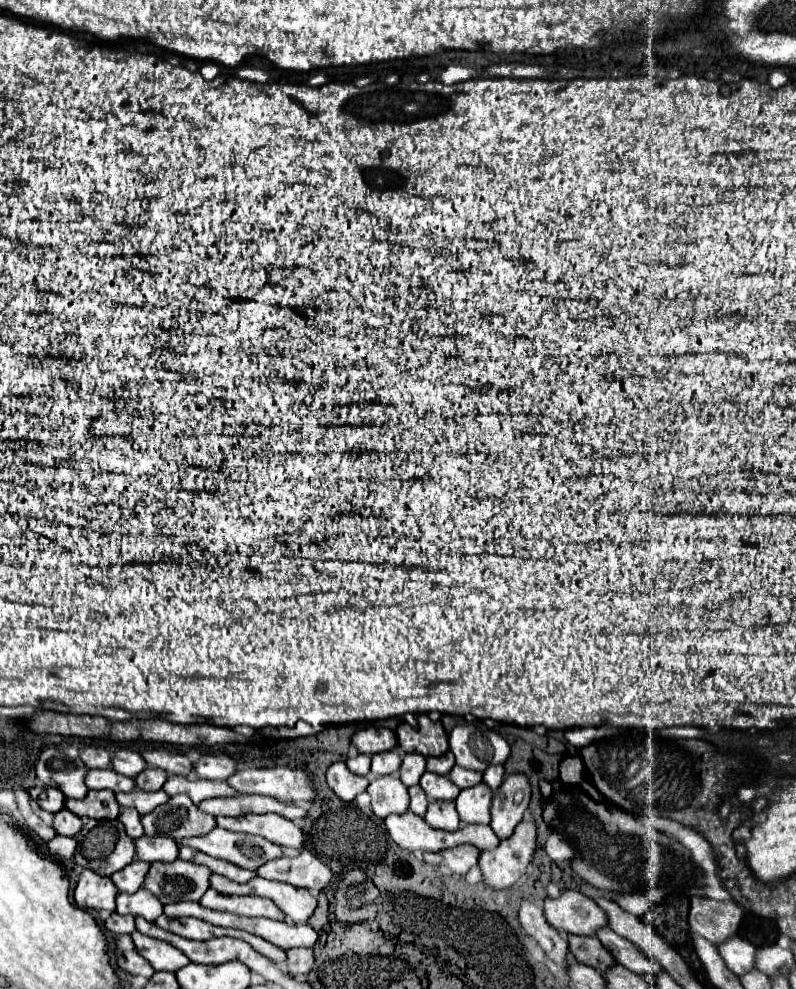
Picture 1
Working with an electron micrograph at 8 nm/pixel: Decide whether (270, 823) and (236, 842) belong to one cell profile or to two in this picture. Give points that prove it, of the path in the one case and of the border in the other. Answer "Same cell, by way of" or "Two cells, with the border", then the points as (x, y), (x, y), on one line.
Two cells, with the border (216, 826), (233, 832), (242, 832), (262, 836), (263, 838), (269, 840), (269, 842), (273, 842), (273, 844), (278, 844), (279, 846), (283, 847)

